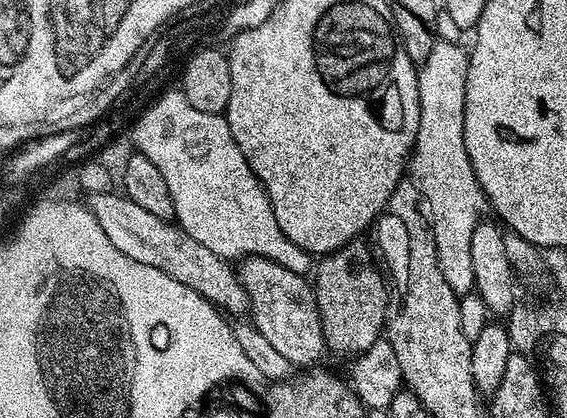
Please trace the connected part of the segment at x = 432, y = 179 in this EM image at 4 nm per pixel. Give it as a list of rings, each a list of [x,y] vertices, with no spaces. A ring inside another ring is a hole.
[[[437,39],[433,43],[433,51],[429,51],[429,55],[418,66],[421,119],[417,127],[415,148],[411,150],[409,158],[409,177],[419,189],[426,212],[429,214],[441,275],[445,275],[445,283],[449,283],[449,287],[453,287],[457,295],[464,295],[475,289],[472,238],[474,229],[484,216],[483,209],[485,210],[483,189],[477,183],[473,163],[469,163],[469,151],[465,151],[465,87],[470,62],[466,48],[462,49],[455,41]]]

